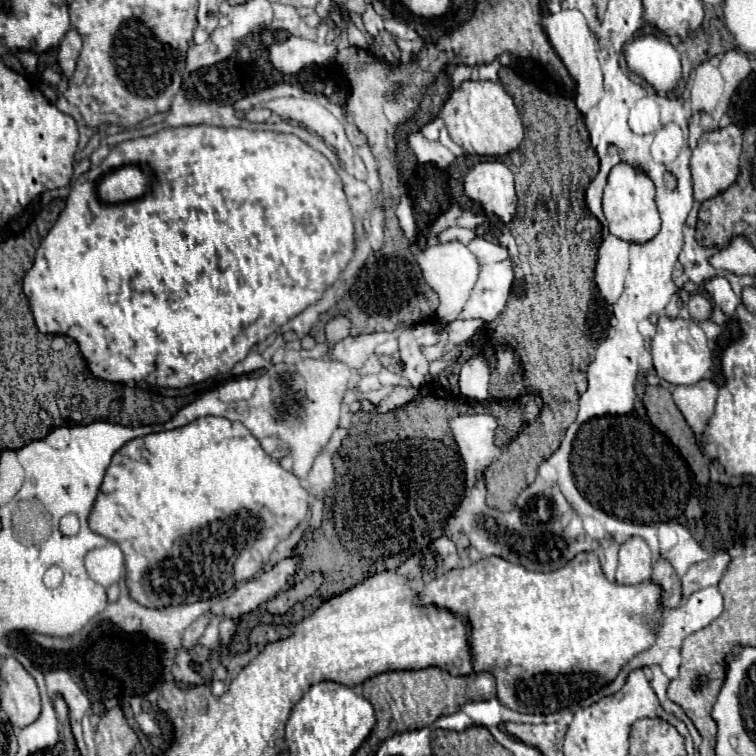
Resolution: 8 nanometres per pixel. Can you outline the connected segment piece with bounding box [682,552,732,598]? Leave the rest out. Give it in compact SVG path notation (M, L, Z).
M718 552L712 560L706 560L706 562L700 562L700 564L694 564L684 576L682 576L682 596L690 596L692 592L700 590L700 588L706 588L706 586L716 586L724 572L726 572L726 566L730 564L730 554L728 552Z

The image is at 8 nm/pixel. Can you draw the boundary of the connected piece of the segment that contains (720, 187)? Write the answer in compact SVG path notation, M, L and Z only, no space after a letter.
M734 124L702 134L702 138L698 140L698 146L692 150L692 158L690 158L694 200L704 202L712 196L718 196L720 192L724 192L728 186L734 184L734 180L738 176L740 152L742 152L742 132Z

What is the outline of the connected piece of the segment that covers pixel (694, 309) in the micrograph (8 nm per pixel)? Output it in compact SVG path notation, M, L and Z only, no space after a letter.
M692 294L690 300L688 300L688 310L690 310L692 320L704 322L704 320L708 320L710 314L712 314L712 304L710 304L710 300L704 298L702 294Z

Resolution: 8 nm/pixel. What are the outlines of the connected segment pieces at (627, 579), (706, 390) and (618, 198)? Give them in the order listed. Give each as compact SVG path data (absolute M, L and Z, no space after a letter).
M634 536L620 546L616 582L618 584L640 584L652 576L652 552L648 544Z
M700 380L692 386L676 386L672 392L676 406L684 414L698 440L700 432L704 430L714 412L718 390L712 380Z
M616 164L610 174L604 188L602 198L604 216L608 220L610 232L622 240L630 242L646 242L654 238L660 230L660 216L654 204L654 182L644 174L640 168L634 168L632 164Z

